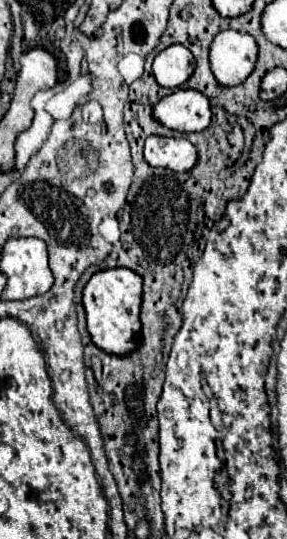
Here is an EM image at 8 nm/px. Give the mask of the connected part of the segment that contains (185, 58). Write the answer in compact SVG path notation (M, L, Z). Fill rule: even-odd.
M172 45L154 59L154 77L162 87L176 89L194 73L194 55L184 45Z

